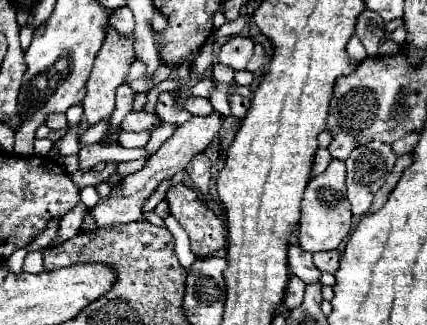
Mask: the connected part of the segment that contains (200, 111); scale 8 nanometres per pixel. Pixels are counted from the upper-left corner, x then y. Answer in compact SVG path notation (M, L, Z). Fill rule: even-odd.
M204 98L186 100L186 102L184 102L184 108L186 108L192 116L208 116L208 112L210 112L210 114L214 112L214 110L212 110L212 106L210 106L210 102L208 102L208 100L204 100Z

